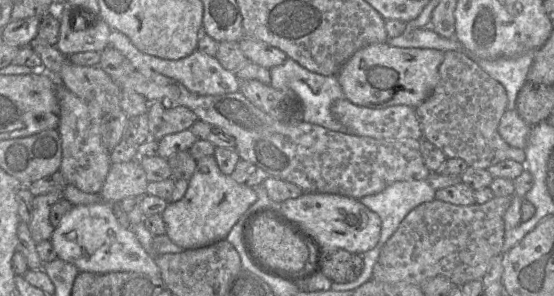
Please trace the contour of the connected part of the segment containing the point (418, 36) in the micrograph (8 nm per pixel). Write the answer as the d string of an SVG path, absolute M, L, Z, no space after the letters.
M429 28L405 29L404 33L388 38L386 44L398 48L435 49L442 52L465 52L455 38L444 38Z

